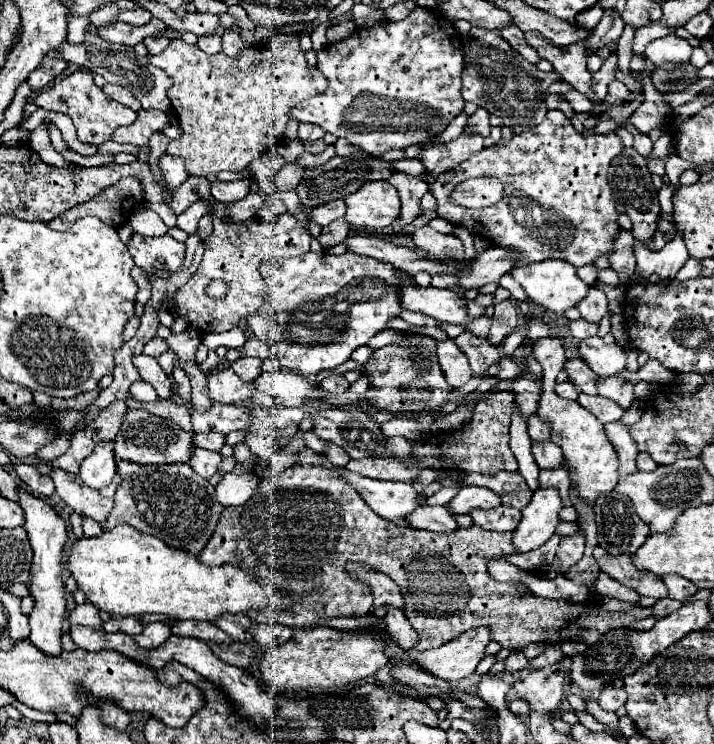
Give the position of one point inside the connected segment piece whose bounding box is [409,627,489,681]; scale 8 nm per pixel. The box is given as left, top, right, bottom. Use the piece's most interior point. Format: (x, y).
(458, 658)

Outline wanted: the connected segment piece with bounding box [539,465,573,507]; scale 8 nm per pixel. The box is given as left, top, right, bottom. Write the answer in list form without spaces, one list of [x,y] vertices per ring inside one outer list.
[[[559,467],[559,469],[547,469],[539,473],[539,489],[547,489],[547,487],[555,487],[561,495],[563,495],[563,505],[571,507],[571,499],[569,499],[569,475],[567,475],[567,467]]]

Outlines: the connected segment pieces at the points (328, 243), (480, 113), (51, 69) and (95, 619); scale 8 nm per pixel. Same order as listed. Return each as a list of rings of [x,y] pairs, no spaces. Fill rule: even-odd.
[[[337,219],[335,223],[329,223],[323,227],[323,233],[319,237],[319,243],[327,249],[327,247],[335,247],[341,241],[345,241],[349,235],[349,225],[345,219]]]
[[[477,109],[473,113],[473,117],[469,117],[467,125],[465,125],[465,133],[469,135],[481,135],[481,137],[489,137],[491,125],[489,125],[489,113],[485,109]]]
[[[45,57],[41,61],[41,65],[29,75],[29,85],[31,89],[39,91],[39,89],[45,89],[55,77],[59,77],[63,71],[67,69],[67,63],[61,61],[61,59],[51,59],[51,57]]]
[[[91,603],[77,605],[69,615],[69,623],[71,625],[89,625],[89,627],[101,627],[103,625],[103,621],[99,617],[99,609]]]

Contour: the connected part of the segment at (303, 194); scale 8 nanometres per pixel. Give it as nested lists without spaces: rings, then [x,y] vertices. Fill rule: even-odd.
[[[357,151],[349,157],[333,157],[325,163],[325,167],[311,167],[305,171],[307,173],[303,175],[303,179],[295,191],[305,207],[319,207],[327,201],[343,199],[347,193],[357,191],[367,181],[387,181],[395,173],[395,167],[389,161],[383,161],[381,157]],[[327,167],[337,167],[337,169],[327,169]]]

